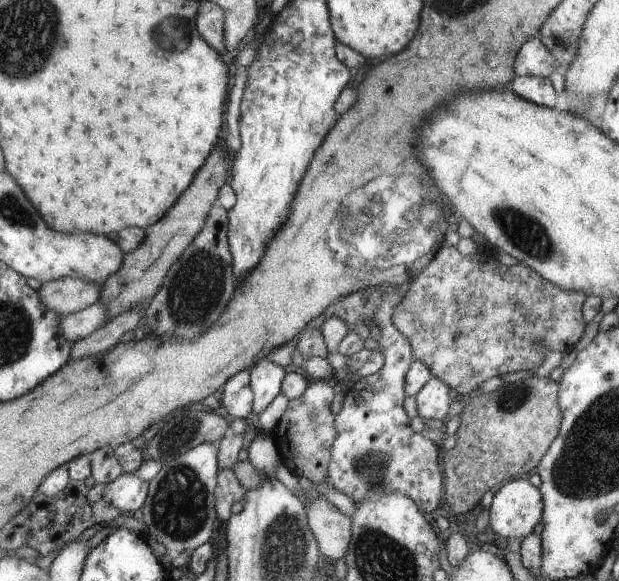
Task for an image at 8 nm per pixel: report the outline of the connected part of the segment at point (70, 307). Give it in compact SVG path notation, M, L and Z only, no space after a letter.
M61 277L41 283L37 295L47 309L65 316L96 303L100 299L101 289L99 283Z

